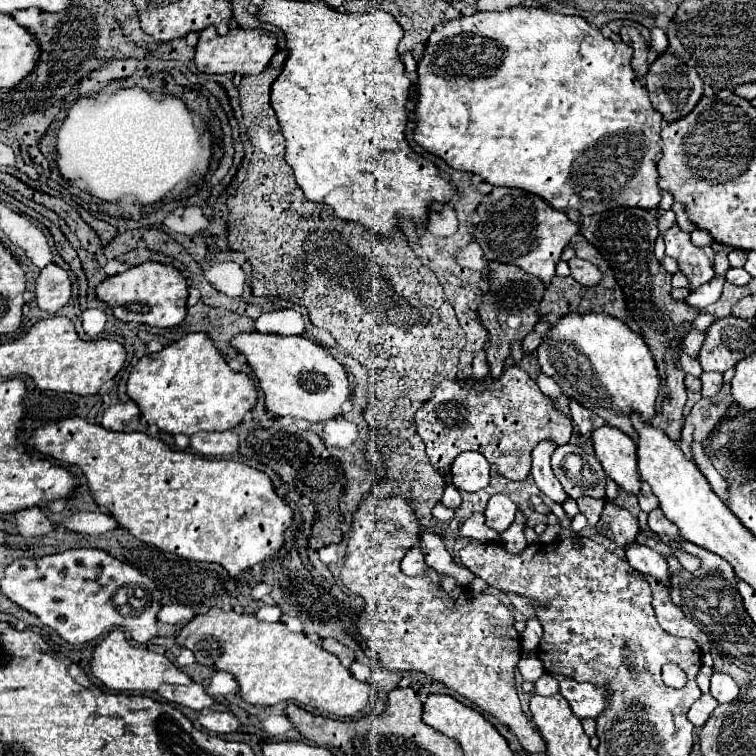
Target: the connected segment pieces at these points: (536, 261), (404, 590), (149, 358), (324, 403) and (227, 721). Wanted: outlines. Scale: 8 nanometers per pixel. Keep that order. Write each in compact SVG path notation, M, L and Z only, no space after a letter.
M493 188L477 208L479 222L475 226L475 240L483 248L487 260L515 264L527 274L537 276L543 286L549 286L555 278L555 266L561 260L563 250L579 226L567 218L565 212L555 210L547 200L519 190L519 188Z
M369 494L359 508L353 512L353 528L347 544L347 560L341 570L343 584L353 592L365 598L365 612L359 620L359 634L367 640L369 650L379 658L379 664L387 670L419 670L427 676L443 682L457 694L471 700L483 712L493 714L501 724L511 728L527 752L545 754L545 740L537 728L529 722L519 706L515 692L515 666L521 656L519 632L513 628L513 612L507 610L495 596L479 594L471 596L467 588L461 588L453 578L437 574L431 570L425 578L405 576L401 572L401 560L405 552L417 544L423 528L419 526L415 512L411 510L407 496L377 498Z
M187 334L185 338L165 346L157 354L143 356L137 366L131 370L127 380L127 394L141 408L141 416L149 424L157 424L159 430L169 434L187 434L193 436L197 432L223 432L233 430L247 412L257 404L257 388L255 382L245 372L235 372L229 368L227 360L211 346L211 338L207 334Z
M249 332L239 334L231 344L247 356L261 390L265 392L265 406L275 416L293 416L307 422L323 422L341 416L341 408L351 400L349 378L345 368L323 348L305 336L279 336Z
M207 712L207 714L201 714L197 722L205 730L215 732L215 734L227 734L239 728L239 718L231 712Z

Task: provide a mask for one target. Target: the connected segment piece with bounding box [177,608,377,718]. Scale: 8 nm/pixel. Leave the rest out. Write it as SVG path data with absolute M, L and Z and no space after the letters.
M209 608L209 612L195 616L183 626L177 634L177 644L189 648L199 664L231 672L239 682L243 700L255 706L295 700L339 718L355 718L369 708L371 696L377 694L375 686L359 682L337 656L313 644L305 634L291 632L281 622L261 622L253 614Z

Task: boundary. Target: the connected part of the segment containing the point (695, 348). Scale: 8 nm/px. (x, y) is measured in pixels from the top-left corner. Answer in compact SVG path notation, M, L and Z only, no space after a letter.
M691 328L683 338L683 352L691 358L697 358L697 354L701 350L701 344L703 344L703 336L705 336L705 332L701 332L697 328Z

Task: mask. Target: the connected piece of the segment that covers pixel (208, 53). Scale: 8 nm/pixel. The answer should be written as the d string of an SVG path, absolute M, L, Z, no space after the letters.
M213 26L201 32L195 46L195 66L207 74L259 74L269 66L269 60L277 52L277 36L259 28L233 28L225 36L219 36Z

